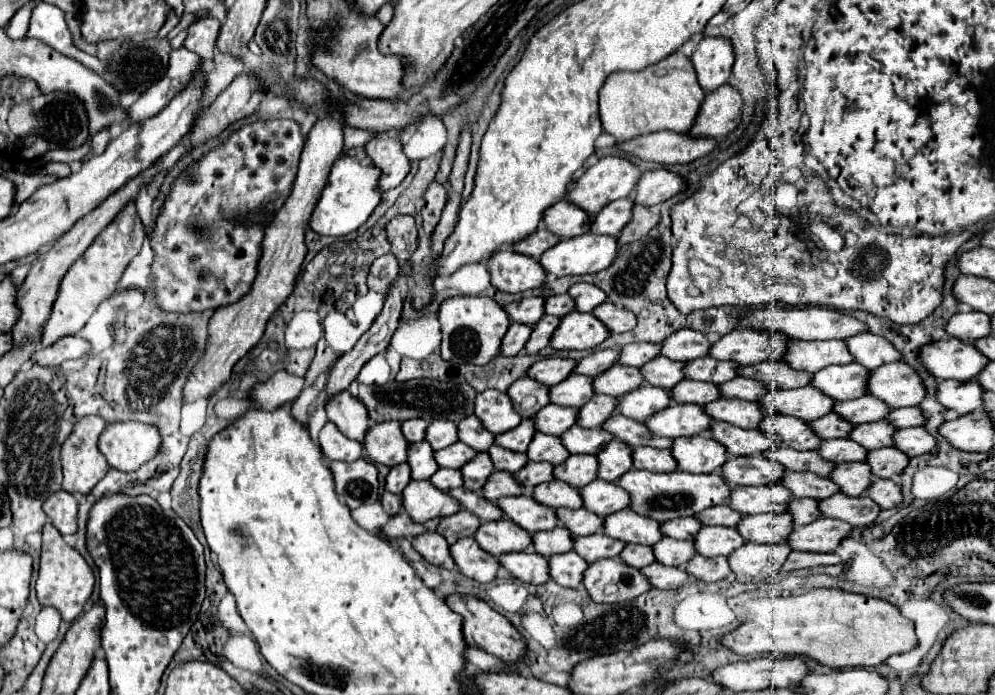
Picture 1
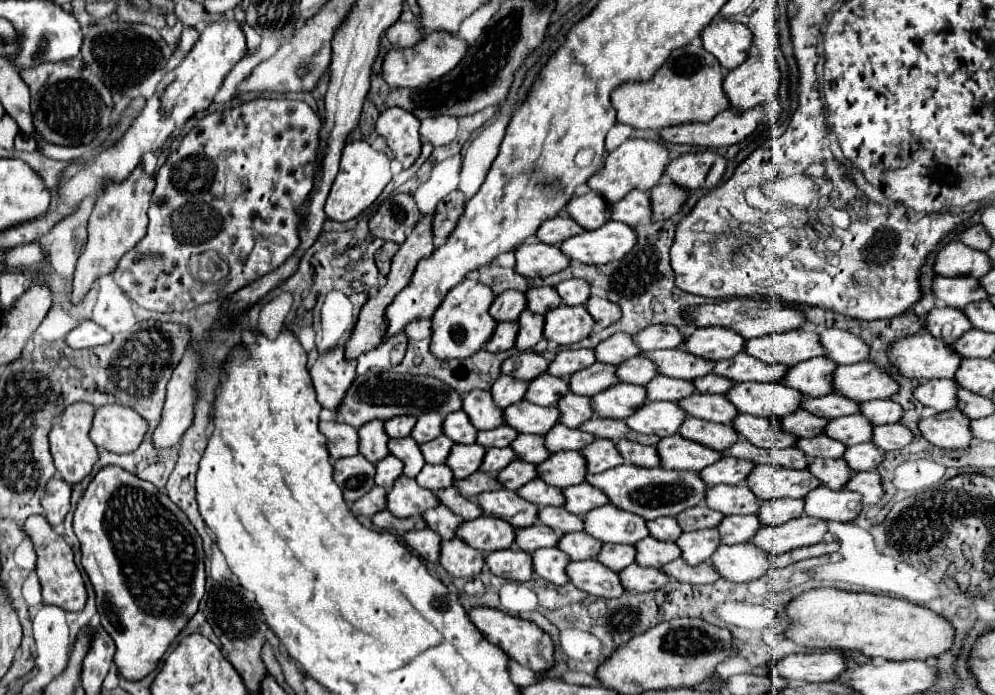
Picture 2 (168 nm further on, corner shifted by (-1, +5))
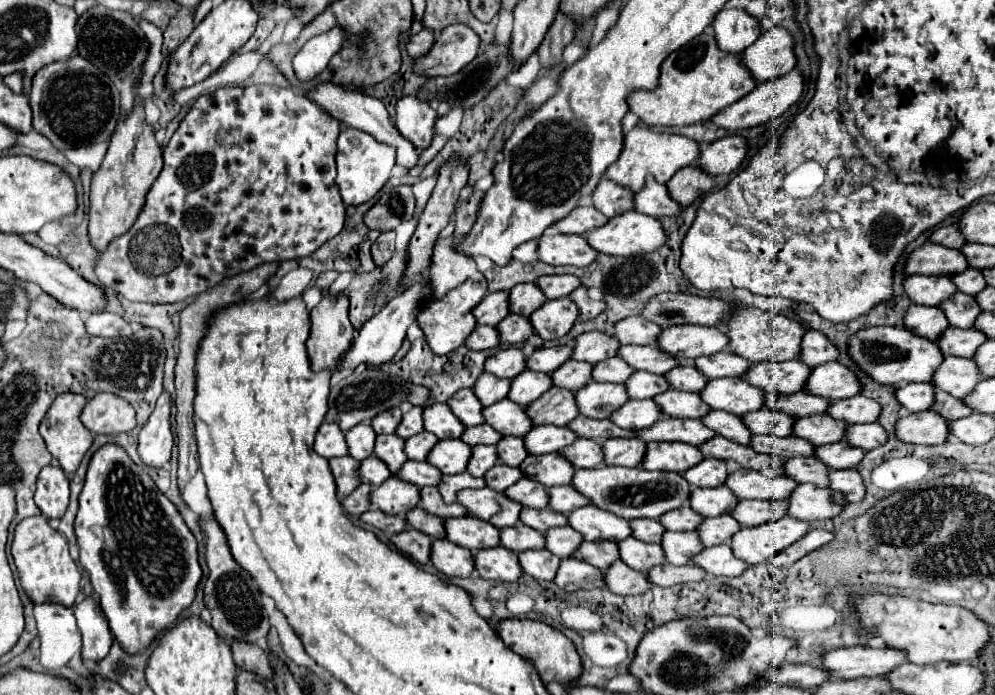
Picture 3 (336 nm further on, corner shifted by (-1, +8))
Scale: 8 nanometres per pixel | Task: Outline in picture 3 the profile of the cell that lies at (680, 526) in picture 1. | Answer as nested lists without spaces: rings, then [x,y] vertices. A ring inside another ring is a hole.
[[[638,518],[638,520],[630,520],[632,526],[632,536],[644,542],[660,542],[662,534],[666,532],[666,528],[658,522],[658,520],[648,520],[648,518]]]

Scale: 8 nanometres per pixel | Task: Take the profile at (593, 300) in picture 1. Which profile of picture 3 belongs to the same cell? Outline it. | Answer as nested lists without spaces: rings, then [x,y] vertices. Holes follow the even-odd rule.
[[[564,274],[564,276],[542,276],[538,280],[538,286],[540,286],[540,290],[544,292],[544,296],[548,300],[554,300],[554,298],[570,296],[580,286],[580,280],[576,276],[570,276],[570,274]]]

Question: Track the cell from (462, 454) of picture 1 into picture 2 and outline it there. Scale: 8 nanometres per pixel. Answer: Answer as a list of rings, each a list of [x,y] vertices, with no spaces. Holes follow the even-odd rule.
[[[440,435],[438,439],[432,439],[432,441],[428,441],[428,443],[422,443],[422,445],[420,445],[420,451],[422,451],[426,463],[430,463],[430,465],[436,463],[436,465],[440,465],[440,463],[446,461],[448,451],[450,451],[452,445],[454,445],[454,443],[452,443],[446,435]]]

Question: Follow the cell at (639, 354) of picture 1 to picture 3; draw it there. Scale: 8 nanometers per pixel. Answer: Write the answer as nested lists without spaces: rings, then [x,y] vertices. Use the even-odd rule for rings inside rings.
[[[586,332],[576,338],[574,360],[584,360],[590,364],[598,364],[600,360],[616,356],[620,350],[620,342],[614,336],[606,336],[604,332]]]

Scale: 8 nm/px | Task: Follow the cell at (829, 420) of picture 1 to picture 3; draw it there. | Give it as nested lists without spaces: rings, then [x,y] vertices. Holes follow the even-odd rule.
[[[762,408],[742,416],[744,424],[752,434],[772,434],[772,432],[792,432],[794,416],[784,416],[784,412],[772,412],[772,408]]]

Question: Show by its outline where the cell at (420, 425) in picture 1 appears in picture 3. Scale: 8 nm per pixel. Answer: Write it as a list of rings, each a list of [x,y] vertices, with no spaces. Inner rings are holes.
[[[392,408],[392,410],[386,410],[382,412],[380,416],[376,416],[372,420],[372,428],[376,434],[394,434],[398,424],[402,420],[402,410],[400,408]]]

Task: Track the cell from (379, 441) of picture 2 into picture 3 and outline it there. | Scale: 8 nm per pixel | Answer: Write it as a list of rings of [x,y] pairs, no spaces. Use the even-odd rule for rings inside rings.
[[[356,424],[348,434],[348,454],[352,454],[356,460],[364,460],[374,454],[376,446],[376,434],[372,432],[370,424]]]

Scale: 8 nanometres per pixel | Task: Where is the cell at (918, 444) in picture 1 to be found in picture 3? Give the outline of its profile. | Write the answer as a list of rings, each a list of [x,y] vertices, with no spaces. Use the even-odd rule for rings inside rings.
[[[872,422],[872,424],[854,424],[854,426],[848,428],[846,442],[856,446],[856,448],[874,450],[874,448],[882,446],[884,442],[888,442],[888,432],[884,432],[884,428],[880,428],[878,422]]]

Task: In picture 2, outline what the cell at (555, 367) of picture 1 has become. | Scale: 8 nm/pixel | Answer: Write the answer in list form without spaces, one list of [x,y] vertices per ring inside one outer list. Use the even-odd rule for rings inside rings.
[[[524,351],[524,353],[516,353],[510,359],[504,359],[500,365],[500,371],[504,375],[512,375],[516,379],[522,381],[532,381],[536,379],[536,375],[546,373],[548,361],[534,351]]]

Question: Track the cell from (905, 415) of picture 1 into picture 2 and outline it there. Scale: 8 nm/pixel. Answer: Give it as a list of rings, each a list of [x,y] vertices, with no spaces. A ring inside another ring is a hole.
[[[876,399],[860,403],[860,415],[864,415],[872,425],[884,423],[898,423],[900,421],[900,405],[892,403],[890,399]]]

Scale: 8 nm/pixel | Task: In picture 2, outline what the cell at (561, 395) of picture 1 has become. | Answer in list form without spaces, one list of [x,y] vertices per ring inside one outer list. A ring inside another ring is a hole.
[[[544,373],[528,383],[524,399],[536,405],[550,407],[550,405],[556,405],[556,399],[560,399],[560,395],[566,395],[566,393],[568,393],[568,381],[556,379],[554,375]]]

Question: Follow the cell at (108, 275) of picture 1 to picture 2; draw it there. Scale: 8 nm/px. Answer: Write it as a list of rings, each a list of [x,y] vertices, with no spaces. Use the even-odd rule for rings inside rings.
[[[136,167],[136,171],[132,171],[132,175],[120,183],[108,183],[102,193],[98,195],[98,201],[94,205],[94,211],[88,219],[88,241],[86,247],[82,249],[78,263],[76,263],[76,271],[74,271],[74,293],[72,293],[72,301],[78,303],[84,293],[92,287],[94,279],[98,279],[100,275],[112,273],[116,269],[116,263],[120,261],[120,257],[130,251],[142,237],[148,225],[148,207],[150,207],[150,199],[152,199],[152,191],[154,191],[154,175],[148,175],[142,167]]]

